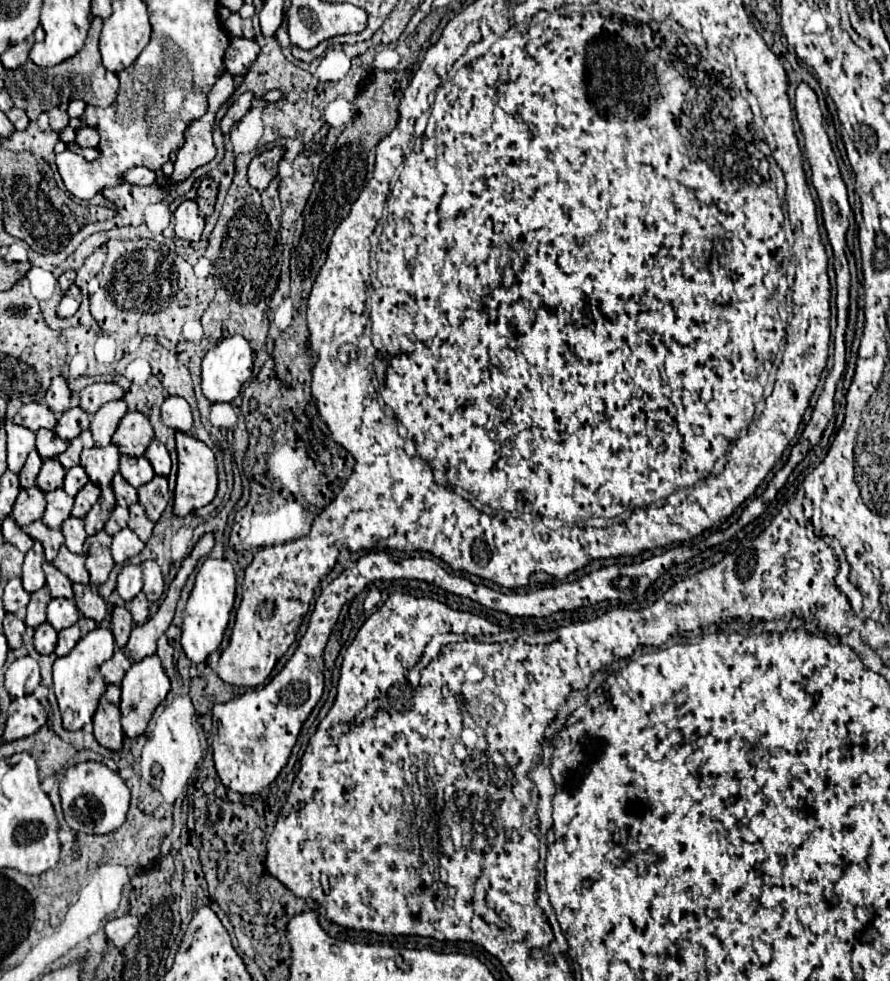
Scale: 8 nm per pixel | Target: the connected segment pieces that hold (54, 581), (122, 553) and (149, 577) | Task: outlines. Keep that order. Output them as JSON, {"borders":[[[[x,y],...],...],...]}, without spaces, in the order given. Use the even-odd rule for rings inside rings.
{"borders":[[[[44,563],[42,569],[44,569],[44,575],[46,575],[46,587],[50,589],[50,595],[54,599],[58,599],[58,597],[72,599],[74,597],[72,581],[62,571],[58,571],[52,563]]],[[[128,527],[112,537],[112,559],[116,563],[126,563],[134,555],[138,555],[142,549],[144,549],[144,543]]],[[[144,561],[142,571],[144,571],[144,589],[142,589],[144,595],[148,597],[148,601],[158,601],[164,593],[164,579],[162,579],[158,563]]]]}

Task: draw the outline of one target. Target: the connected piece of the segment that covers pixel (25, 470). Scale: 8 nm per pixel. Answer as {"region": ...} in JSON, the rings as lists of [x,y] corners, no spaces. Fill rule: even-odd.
{"region":[[[32,451],[22,467],[22,471],[18,473],[18,479],[20,479],[20,487],[28,489],[28,487],[34,487],[36,485],[36,477],[40,473],[40,465],[42,465],[42,459],[36,451]]]}

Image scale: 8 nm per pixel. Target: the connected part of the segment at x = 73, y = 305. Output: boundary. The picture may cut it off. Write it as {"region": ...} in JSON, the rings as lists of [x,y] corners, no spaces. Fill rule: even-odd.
{"region":[[[72,285],[72,287],[66,291],[66,295],[64,295],[64,299],[60,301],[60,305],[58,305],[58,311],[56,311],[58,317],[60,317],[60,319],[68,319],[68,317],[72,317],[72,315],[78,311],[80,301],[82,301],[80,289],[78,289],[76,285]]]}

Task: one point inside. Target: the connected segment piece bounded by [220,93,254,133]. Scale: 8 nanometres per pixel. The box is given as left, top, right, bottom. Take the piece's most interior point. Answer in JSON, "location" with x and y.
{"location":[241,106]}

